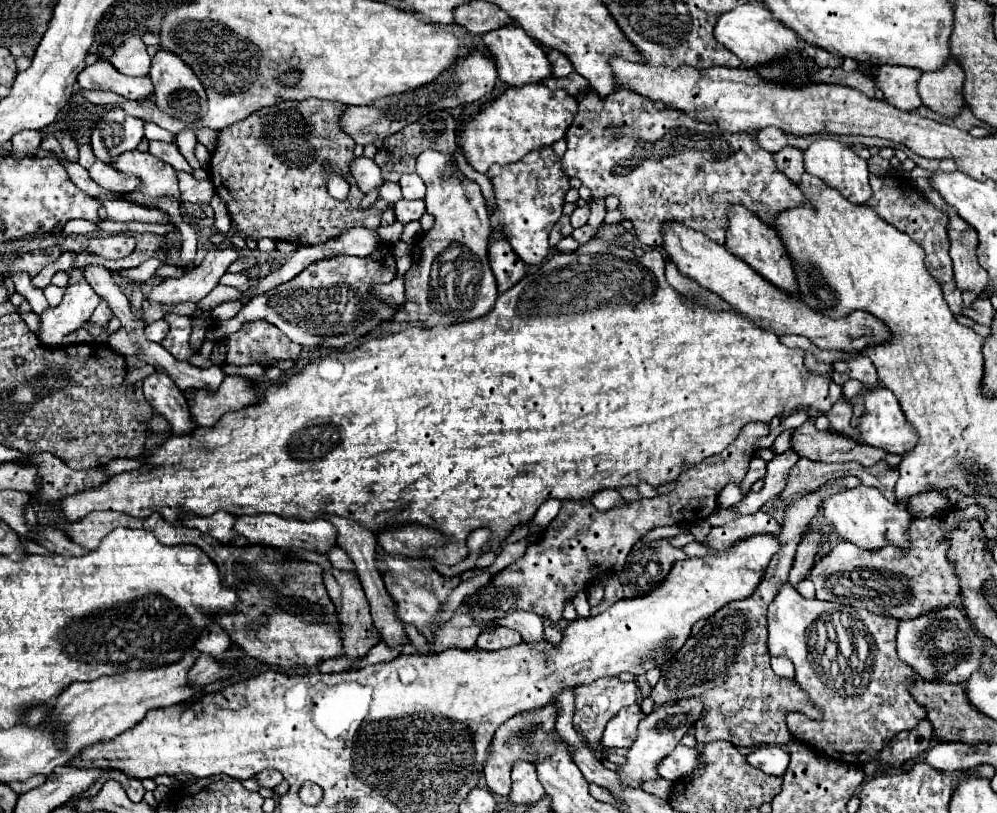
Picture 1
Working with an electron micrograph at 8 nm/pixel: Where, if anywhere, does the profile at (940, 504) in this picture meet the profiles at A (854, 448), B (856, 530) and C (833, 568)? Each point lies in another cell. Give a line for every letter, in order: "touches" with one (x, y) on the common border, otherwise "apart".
A: apart
B: touches (909, 513)
C: touches (933, 515)

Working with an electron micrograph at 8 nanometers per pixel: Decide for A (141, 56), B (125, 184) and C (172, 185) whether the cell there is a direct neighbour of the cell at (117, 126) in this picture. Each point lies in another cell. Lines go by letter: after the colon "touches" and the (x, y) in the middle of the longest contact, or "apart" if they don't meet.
A: apart
B: touches (103, 161)
C: touches (121, 153)

